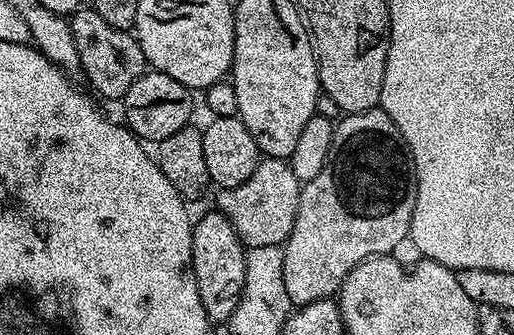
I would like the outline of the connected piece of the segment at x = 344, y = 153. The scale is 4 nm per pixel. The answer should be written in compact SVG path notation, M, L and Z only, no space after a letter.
M381 107L345 114L334 126L332 151L328 151L324 171L302 185L296 223L283 248L285 290L291 306L301 307L333 298L346 282L347 275L364 259L393 254L394 248L410 236L417 186L414 158L389 115Z

